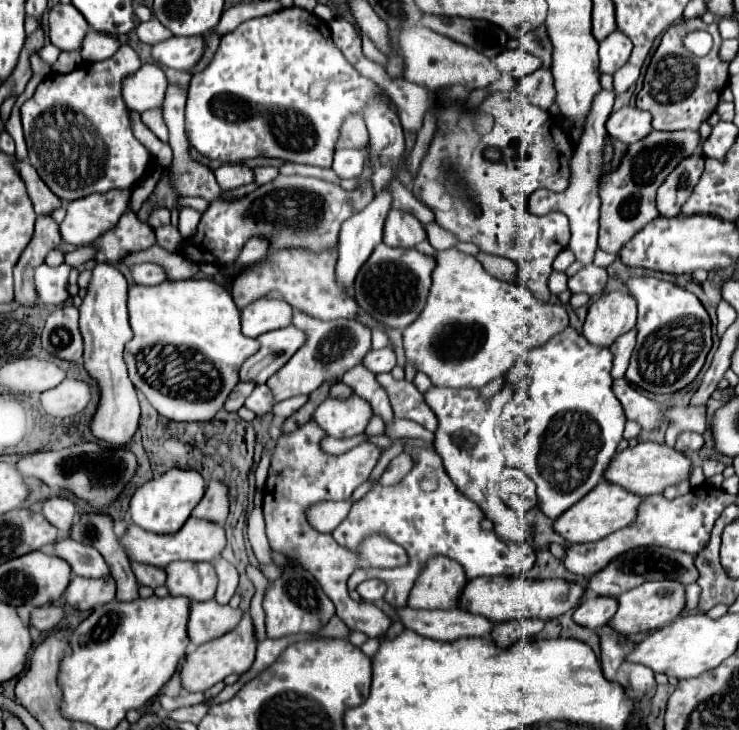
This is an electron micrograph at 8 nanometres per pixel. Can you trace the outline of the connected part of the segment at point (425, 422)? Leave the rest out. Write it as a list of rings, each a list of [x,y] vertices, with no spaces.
[[[379,373],[379,383],[385,387],[393,413],[399,419],[411,419],[423,425],[427,431],[437,431],[437,417],[425,403],[423,395],[417,391],[417,387],[405,379],[397,381],[391,377],[391,373]]]

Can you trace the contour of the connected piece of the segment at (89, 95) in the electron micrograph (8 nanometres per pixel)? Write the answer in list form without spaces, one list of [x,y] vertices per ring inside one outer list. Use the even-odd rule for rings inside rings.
[[[121,45],[119,51],[99,63],[89,63],[71,73],[53,73],[39,83],[35,95],[23,103],[21,119],[25,129],[25,141],[29,149],[29,163],[49,189],[63,201],[87,197],[91,193],[107,193],[109,189],[129,189],[139,183],[151,163],[149,151],[133,137],[127,107],[121,99],[121,79],[127,73],[139,69],[139,57],[129,45]]]

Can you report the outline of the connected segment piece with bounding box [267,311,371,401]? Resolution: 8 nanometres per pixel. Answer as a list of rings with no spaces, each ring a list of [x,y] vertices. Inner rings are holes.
[[[295,311],[293,325],[307,333],[307,343],[275,375],[267,379],[267,385],[273,391],[275,401],[283,401],[295,395],[309,395],[323,381],[343,377],[349,369],[359,365],[367,355],[367,351],[371,349],[371,331],[355,319],[319,321],[301,311]]]

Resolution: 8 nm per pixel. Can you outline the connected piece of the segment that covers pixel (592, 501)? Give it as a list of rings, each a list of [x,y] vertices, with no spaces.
[[[607,481],[599,483],[595,489],[591,489],[581,501],[571,505],[565,513],[561,513],[553,521],[553,531],[561,535],[567,543],[591,543],[607,537],[615,529],[627,527],[635,519],[635,509],[639,507],[641,497],[627,493]]]

